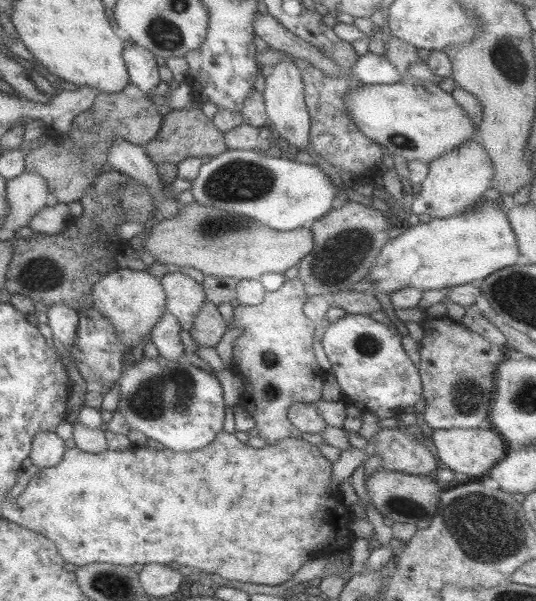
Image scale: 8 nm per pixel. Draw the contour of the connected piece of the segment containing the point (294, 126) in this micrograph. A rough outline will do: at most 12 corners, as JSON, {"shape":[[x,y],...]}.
{"shape":[[283,60],[266,79],[269,127],[310,142],[302,70]]}

